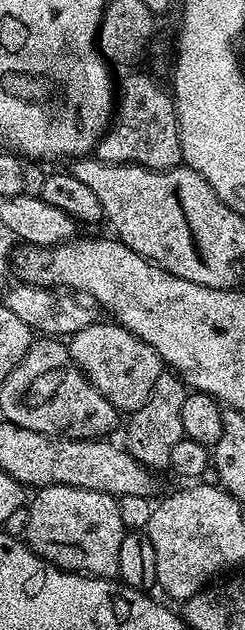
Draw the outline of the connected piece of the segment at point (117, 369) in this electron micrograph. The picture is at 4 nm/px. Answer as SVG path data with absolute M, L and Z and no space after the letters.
M96 322L77 330L69 338L71 357L85 375L87 381L99 391L120 413L132 414L144 406L153 394L153 386L159 375L165 371L165 365L159 359L157 350L129 330L114 322Z

